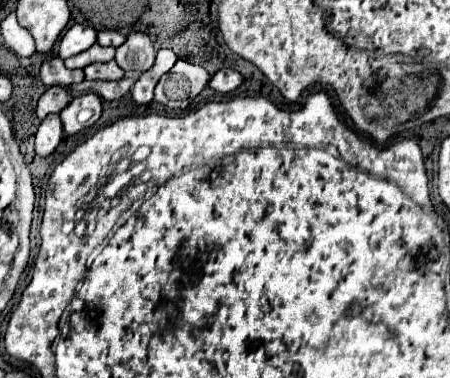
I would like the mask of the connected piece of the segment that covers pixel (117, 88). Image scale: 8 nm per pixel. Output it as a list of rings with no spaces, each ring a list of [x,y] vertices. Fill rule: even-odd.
[[[125,76],[121,80],[83,80],[81,84],[73,84],[69,90],[73,94],[85,94],[85,92],[95,92],[105,100],[115,100],[121,98],[123,94],[129,92],[129,88],[135,84],[135,76]]]

